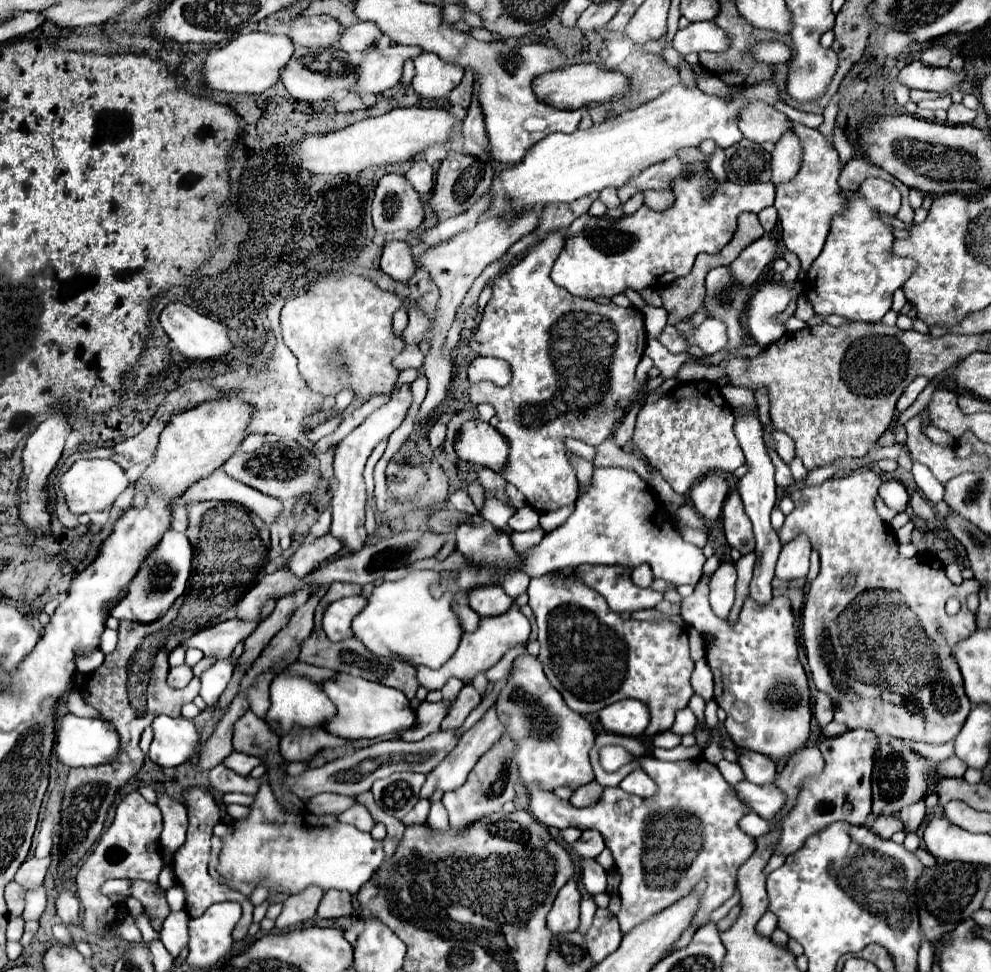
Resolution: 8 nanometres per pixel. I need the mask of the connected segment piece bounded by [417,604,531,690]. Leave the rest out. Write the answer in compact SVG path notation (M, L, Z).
M513 604L511 610L507 610L507 614L499 614L495 618L481 618L475 632L463 632L461 634L459 648L441 668L437 668L437 670L419 670L417 668L417 678L419 678L421 686L425 686L429 690L441 690L443 684L451 676L455 676L459 680L473 680L477 672L489 670L495 662L499 662L499 658L509 650L509 646L513 646L517 642L527 642L529 632L531 632L529 620L521 614L519 606Z

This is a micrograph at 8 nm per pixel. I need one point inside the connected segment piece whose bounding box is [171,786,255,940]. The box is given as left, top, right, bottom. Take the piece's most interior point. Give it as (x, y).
(189, 862)

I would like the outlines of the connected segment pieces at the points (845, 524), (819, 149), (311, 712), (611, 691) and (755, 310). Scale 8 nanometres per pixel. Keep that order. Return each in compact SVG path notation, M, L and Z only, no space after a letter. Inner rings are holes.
M861 470L847 476L835 476L819 488L797 490L797 506L785 518L779 538L785 544L795 534L807 534L820 557L819 573L809 584L807 602L803 606L803 644L815 686L829 694L837 706L837 722L849 728L871 730L875 736L889 734L913 742L943 744L959 734L971 710L971 702L963 692L961 672L951 658L951 648L975 630L975 620L967 610L961 592L963 586L951 584L943 572L943 564L931 552L899 558L895 534L883 524L875 508L879 486L879 474ZM847 572L857 574L857 584L851 590L843 590L839 584L841 576ZM955 594L961 598L961 610L957 616L949 616L945 612L945 602Z
M793 124L795 134L799 134L801 144L803 144L803 160L801 160L801 170L791 182L785 182L781 186L775 186L777 198L775 198L775 208L779 212L779 220L783 226L783 242L787 250L791 250L805 272L809 272L811 264L823 250L825 238L829 234L829 222L835 214L843 212L845 208L845 198L839 196L839 184L837 176L841 172L839 156L837 150L831 148L823 134L815 128L807 128L803 124Z
M287 672L277 674L271 682L271 706L267 710L265 722L269 728L279 736L287 736L295 726L299 728L325 728L327 722L335 716L335 706L323 692L323 686L305 678L305 676L291 676Z
M541 576L533 578L529 584L529 606L537 618L539 626L539 644L541 644L541 662L545 666L545 676L559 690L567 706L583 716L599 712L605 704L611 704L621 698L635 698L647 704L651 722L643 732L643 738L649 740L659 732L671 728L677 710L685 708L693 696L689 684L693 662L689 658L687 632L676 623L663 618L660 622L623 620L622 616L609 610L605 598L591 590L577 576Z
M797 282L793 290L785 290L783 284L761 284L761 288L751 296L751 306L747 308L747 328L757 344L769 346L783 336L783 326L777 322L781 312L787 308L791 298L801 294L801 284Z

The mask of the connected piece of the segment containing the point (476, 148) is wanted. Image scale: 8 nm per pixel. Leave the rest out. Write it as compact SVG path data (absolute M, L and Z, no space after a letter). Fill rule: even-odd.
M473 90L473 96L471 96L471 104L467 108L467 116L465 116L465 122L463 122L463 136L465 136L465 152L467 154L473 154L481 160L487 158L485 150L487 150L487 132L485 132L485 124L483 124L483 112L481 112L481 106L479 106L479 98Z

